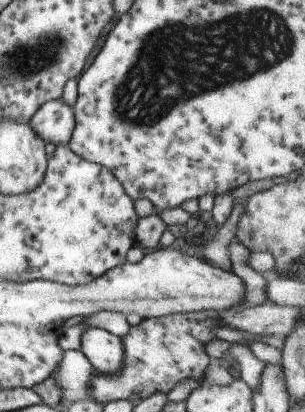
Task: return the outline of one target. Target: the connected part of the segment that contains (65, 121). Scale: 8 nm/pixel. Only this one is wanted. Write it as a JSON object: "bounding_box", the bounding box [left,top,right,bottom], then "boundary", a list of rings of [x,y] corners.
{"bounding_box":[30,100,74,146],"boundary":[[[49,100],[30,118],[32,130],[44,140],[54,146],[68,145],[74,130],[74,111],[66,102]]]}

